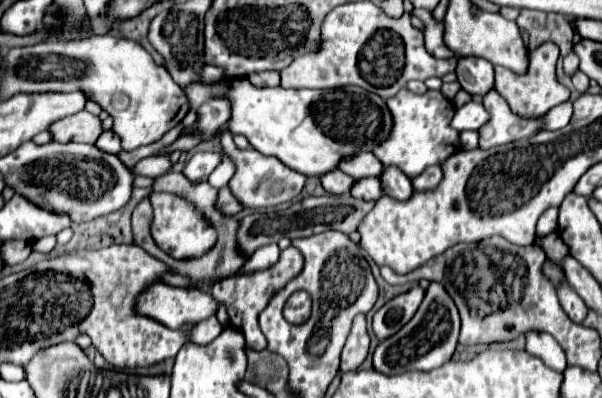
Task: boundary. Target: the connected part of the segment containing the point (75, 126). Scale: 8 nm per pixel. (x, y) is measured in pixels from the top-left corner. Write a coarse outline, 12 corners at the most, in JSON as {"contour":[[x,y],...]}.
{"contour":[[79,111],[47,129],[57,143],[95,143],[99,117]]}

